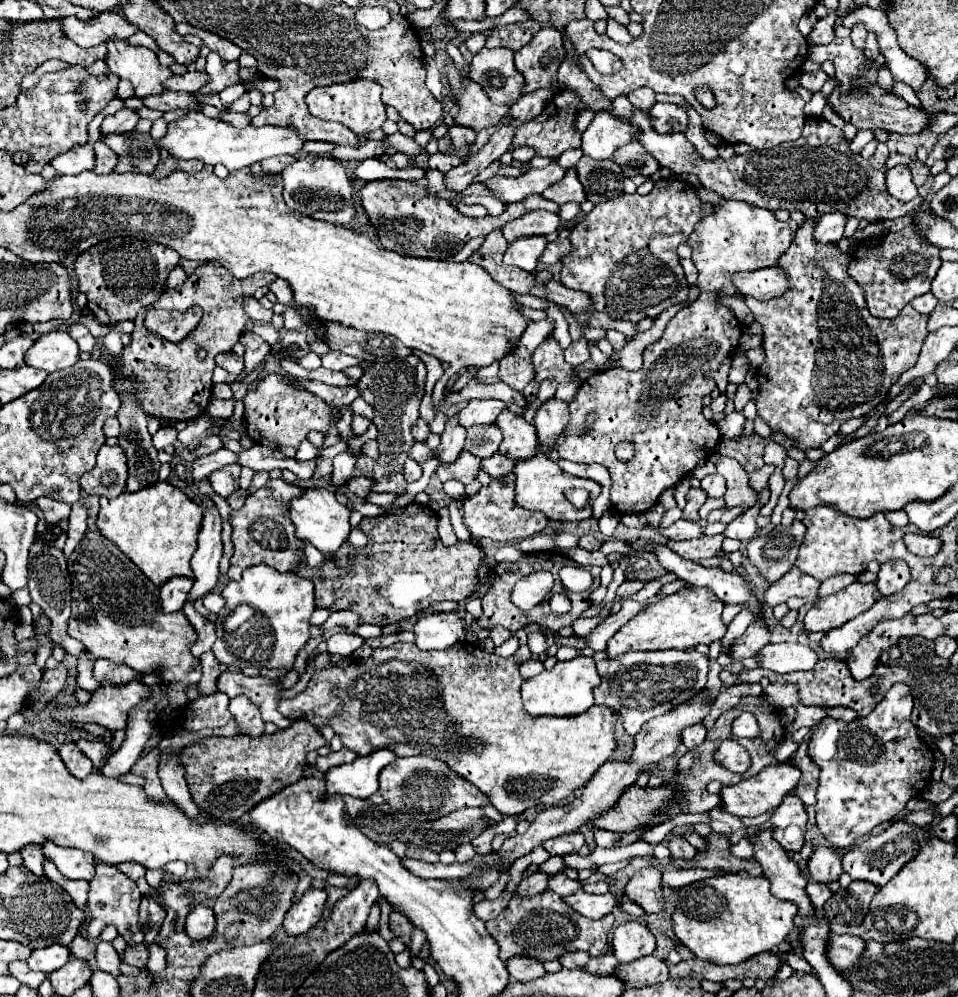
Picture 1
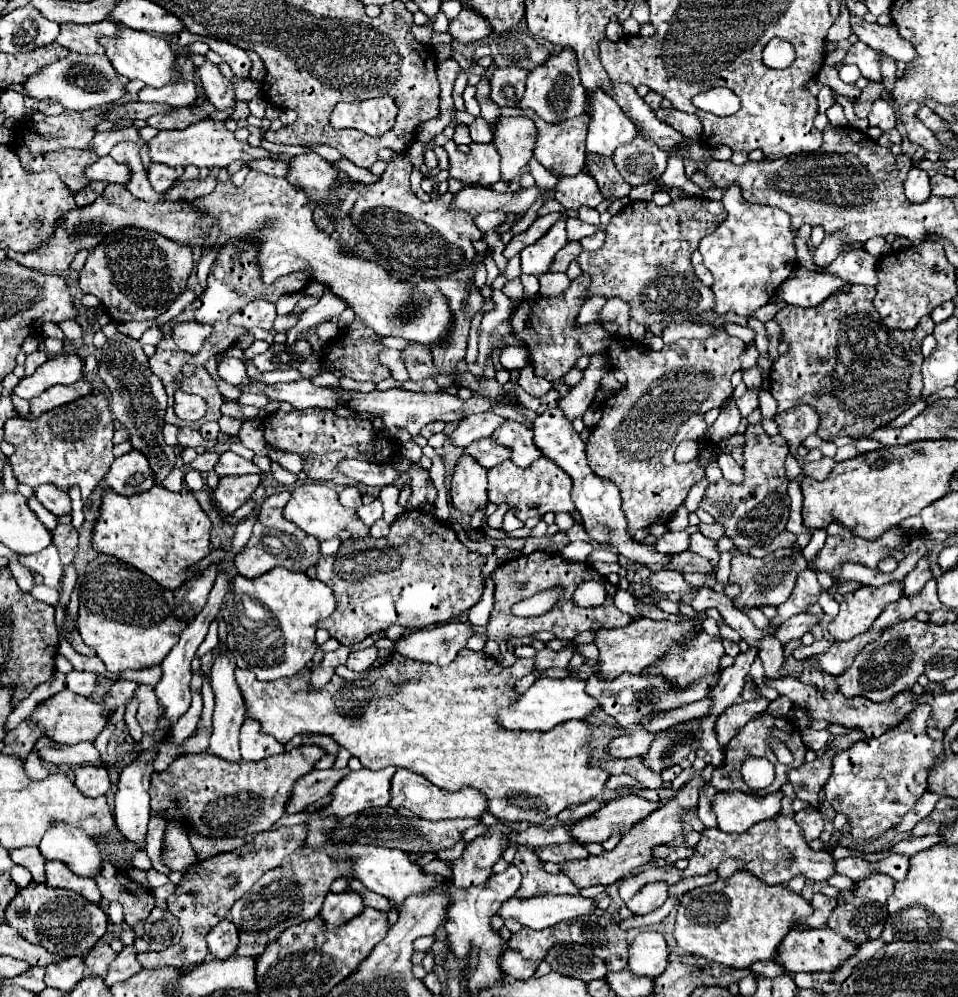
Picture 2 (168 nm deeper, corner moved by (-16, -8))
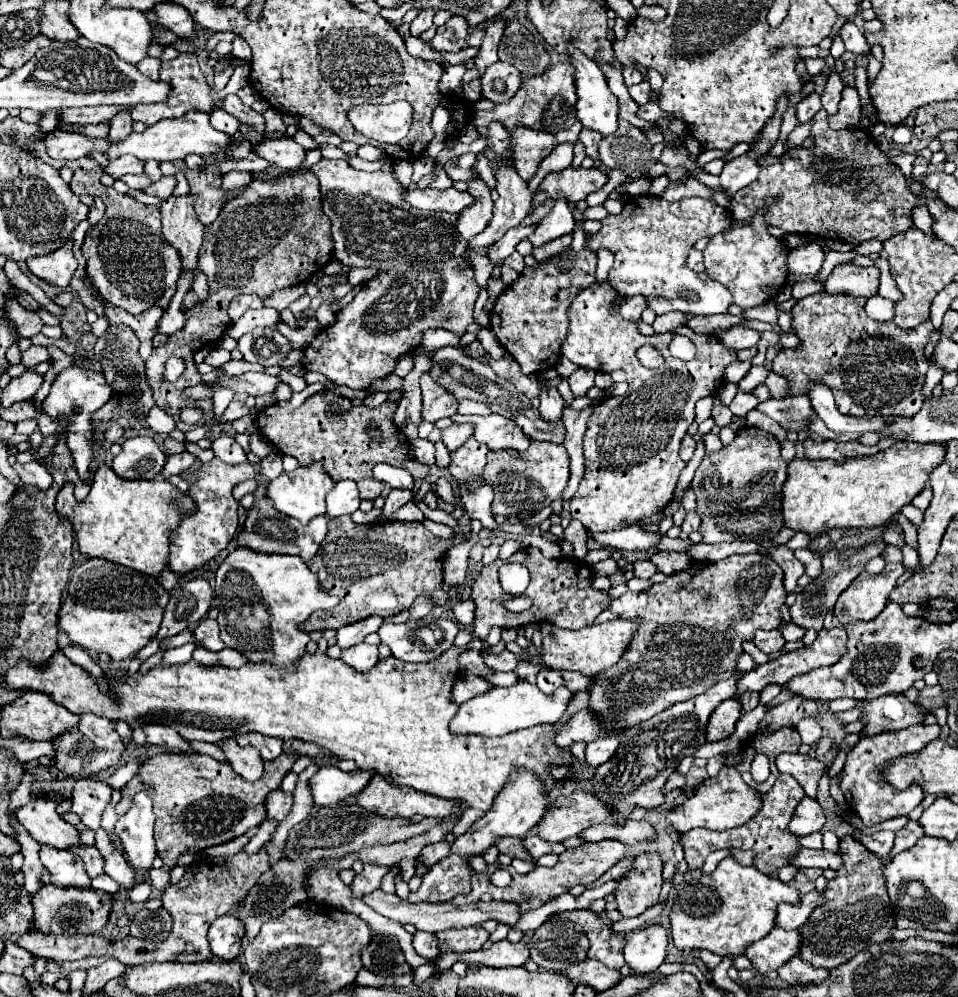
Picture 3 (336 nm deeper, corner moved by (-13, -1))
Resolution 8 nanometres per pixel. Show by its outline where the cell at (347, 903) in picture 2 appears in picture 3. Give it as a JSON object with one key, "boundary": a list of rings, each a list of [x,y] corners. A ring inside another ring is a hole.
{"boundary":[[[365,863],[365,869],[355,877],[351,889],[355,897],[363,897],[375,889],[379,889],[381,879],[391,871],[391,867],[383,867],[377,863]]]}

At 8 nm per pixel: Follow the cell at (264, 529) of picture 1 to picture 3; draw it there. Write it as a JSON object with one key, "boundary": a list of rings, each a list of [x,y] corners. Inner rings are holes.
{"boundary":[[[263,497],[259,503],[255,503],[247,511],[247,521],[243,525],[243,531],[239,533],[237,543],[243,547],[251,547],[255,551],[261,551],[261,553],[289,553],[289,555],[297,555],[303,561],[307,561],[307,559],[315,557],[325,535],[327,535],[327,519],[325,517],[323,517],[323,523],[301,525],[301,523],[277,513],[273,503],[267,497]],[[257,507],[259,507],[259,511],[257,511]]]}

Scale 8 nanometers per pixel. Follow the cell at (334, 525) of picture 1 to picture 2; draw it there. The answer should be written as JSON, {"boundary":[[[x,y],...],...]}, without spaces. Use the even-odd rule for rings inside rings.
{"boundary":[[[320,482],[298,484],[292,492],[290,502],[284,508],[284,518],[294,522],[306,534],[318,538],[320,542],[330,538],[340,538],[344,542],[346,538],[364,538],[370,532],[370,528],[358,518],[356,510],[344,508],[338,502],[338,492],[330,484],[320,484]]]}

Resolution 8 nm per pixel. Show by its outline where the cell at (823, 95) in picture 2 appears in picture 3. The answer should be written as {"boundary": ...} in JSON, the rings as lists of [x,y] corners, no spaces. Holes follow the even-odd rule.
{"boundary":[[[811,93],[807,99],[803,99],[801,103],[797,103],[797,107],[795,107],[797,113],[795,113],[795,115],[797,115],[799,125],[811,121],[813,115],[815,115],[819,109],[821,109],[821,101],[819,101],[819,95],[817,95],[817,93]]]}

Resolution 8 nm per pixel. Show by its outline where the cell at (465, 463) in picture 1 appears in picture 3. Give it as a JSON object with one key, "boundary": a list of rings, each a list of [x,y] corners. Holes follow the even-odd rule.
{"boundary":[[[531,441],[529,449],[519,453],[519,451],[489,451],[487,455],[487,465],[483,469],[483,479],[493,487],[495,491],[495,501],[493,501],[493,513],[499,517],[511,517],[517,513],[527,513],[527,511],[539,511],[547,505],[551,505],[555,499],[561,497],[563,489],[567,487],[570,476],[570,458],[563,445],[555,443],[545,443],[545,441]]]}

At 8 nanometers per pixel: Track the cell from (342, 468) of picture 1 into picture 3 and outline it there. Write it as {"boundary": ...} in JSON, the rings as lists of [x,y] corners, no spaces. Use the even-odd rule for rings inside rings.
{"boundary":[[[339,481],[335,483],[333,491],[327,495],[327,515],[329,517],[341,517],[351,515],[359,509],[359,491],[353,481]]]}

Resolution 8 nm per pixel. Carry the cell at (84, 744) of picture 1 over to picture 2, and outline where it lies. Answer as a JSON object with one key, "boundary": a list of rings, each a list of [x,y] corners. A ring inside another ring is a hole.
{"boundary":[[[78,742],[78,744],[52,744],[38,750],[40,758],[52,764],[94,764],[98,762],[100,754],[92,742]]]}

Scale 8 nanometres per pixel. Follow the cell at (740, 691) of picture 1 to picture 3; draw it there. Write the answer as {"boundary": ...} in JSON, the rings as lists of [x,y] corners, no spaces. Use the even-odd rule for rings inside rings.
{"boundary":[[[735,699],[723,701],[707,723],[707,741],[721,741],[727,739],[735,731],[735,723],[741,717],[741,705]]]}

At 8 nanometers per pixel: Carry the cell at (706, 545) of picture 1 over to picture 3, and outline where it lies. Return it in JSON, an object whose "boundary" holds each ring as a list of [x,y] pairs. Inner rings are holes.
{"boundary":[[[657,551],[649,557],[649,561],[653,565],[657,565],[657,569],[665,575],[673,575],[677,571],[683,571],[687,567],[691,567],[691,557],[687,553],[675,553],[675,551]]]}

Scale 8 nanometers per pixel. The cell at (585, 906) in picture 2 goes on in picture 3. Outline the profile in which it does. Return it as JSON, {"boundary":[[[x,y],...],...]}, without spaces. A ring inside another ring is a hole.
{"boundary":[[[377,889],[377,891],[369,893],[369,895],[363,895],[363,901],[369,907],[373,907],[377,913],[381,913],[381,915],[397,921],[397,923],[413,923],[417,929],[429,931],[429,933],[437,933],[437,931],[443,931],[443,929],[449,929],[449,927],[481,925],[487,919],[495,919],[499,923],[505,923],[505,925],[513,927],[517,923],[517,919],[521,917],[519,905],[515,905],[515,903],[503,903],[503,901],[489,901],[489,903],[477,901],[477,903],[469,903],[465,907],[453,907],[449,903],[443,903],[443,905],[437,905],[437,903],[409,903],[405,899],[399,899],[397,895],[383,893],[381,889]]]}

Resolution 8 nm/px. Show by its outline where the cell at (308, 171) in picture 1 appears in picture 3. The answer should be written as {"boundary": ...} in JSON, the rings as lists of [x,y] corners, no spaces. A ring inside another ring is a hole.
{"boundary":[[[259,137],[257,143],[253,145],[253,153],[281,167],[283,171],[297,171],[301,161],[305,159],[305,149],[291,137],[281,137],[281,139]]]}

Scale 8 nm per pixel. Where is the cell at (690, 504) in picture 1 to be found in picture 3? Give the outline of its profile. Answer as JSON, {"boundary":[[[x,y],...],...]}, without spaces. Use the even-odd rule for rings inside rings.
{"boundary":[[[743,427],[735,439],[717,453],[705,455],[693,477],[693,491],[697,495],[695,513],[701,519],[699,533],[703,543],[723,541],[771,541],[781,529],[781,487],[787,479],[787,463],[781,457],[779,441],[757,427]],[[753,497],[753,505],[735,511],[739,503]]]}

